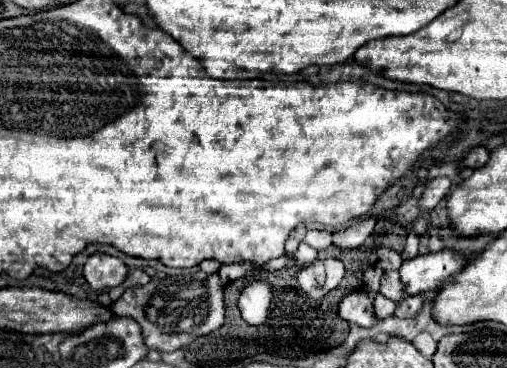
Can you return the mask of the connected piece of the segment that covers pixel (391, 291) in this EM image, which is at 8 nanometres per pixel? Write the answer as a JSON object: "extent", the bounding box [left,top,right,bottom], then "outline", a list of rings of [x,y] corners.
{"extent":[380,272,406,302],"outline":[[[384,272],[380,292],[382,292],[386,298],[396,300],[396,302],[400,302],[400,300],[406,296],[406,294],[404,294],[404,284],[400,282],[398,272]]]}

